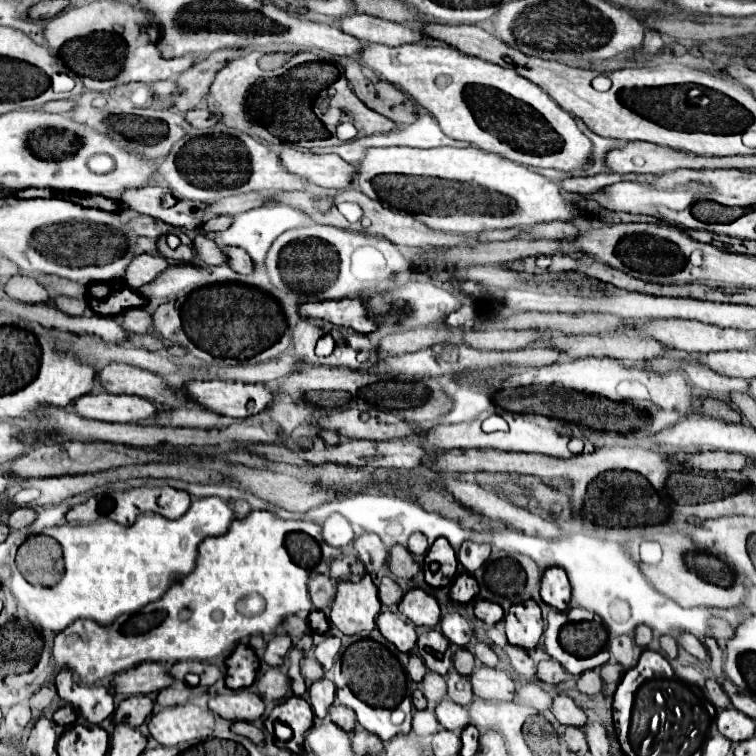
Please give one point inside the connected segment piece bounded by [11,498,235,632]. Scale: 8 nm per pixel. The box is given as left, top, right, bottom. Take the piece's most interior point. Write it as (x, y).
(110, 569)

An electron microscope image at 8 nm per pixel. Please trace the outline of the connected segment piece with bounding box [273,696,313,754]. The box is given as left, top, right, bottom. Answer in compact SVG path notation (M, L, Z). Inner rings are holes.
M289 696L287 700L279 702L273 708L273 716L281 718L287 726L291 726L293 728L293 736L297 738L297 744L285 744L281 748L287 748L291 752L301 754L303 752L305 728L309 728L309 724L313 722L313 710L311 710L309 702L305 698L299 698L299 696Z

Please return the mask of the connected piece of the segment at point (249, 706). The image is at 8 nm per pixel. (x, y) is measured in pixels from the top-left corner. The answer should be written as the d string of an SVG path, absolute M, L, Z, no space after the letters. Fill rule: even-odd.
M223 680L215 685L217 695L209 700L209 708L225 720L257 720L263 716L263 700L248 688L232 690L227 688ZM221 682L221 683L220 683Z

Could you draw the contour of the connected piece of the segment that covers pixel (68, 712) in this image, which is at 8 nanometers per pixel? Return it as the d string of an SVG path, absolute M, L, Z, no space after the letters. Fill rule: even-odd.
M71 705L63 706L63 708L59 708L55 714L53 714L53 720L55 720L55 724L59 724L59 726L69 726L75 723L77 719L77 713L75 710L71 710Z

